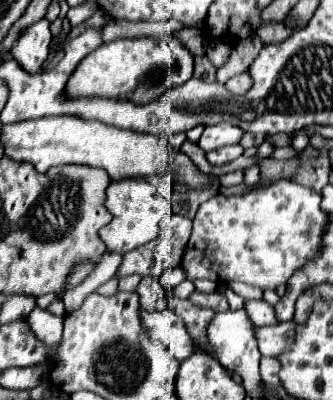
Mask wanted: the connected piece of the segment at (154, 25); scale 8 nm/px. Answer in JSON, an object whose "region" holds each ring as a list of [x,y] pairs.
{"region":[[[111,19],[101,28],[101,37],[103,42],[111,42],[120,38],[161,36],[174,34],[184,26],[184,24],[174,19],[162,22],[129,22]]]}

